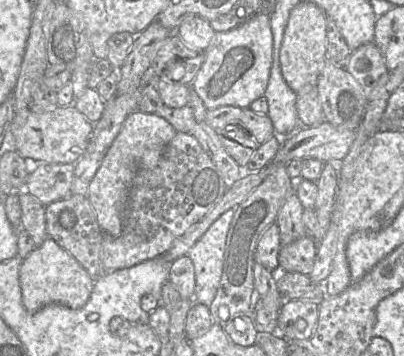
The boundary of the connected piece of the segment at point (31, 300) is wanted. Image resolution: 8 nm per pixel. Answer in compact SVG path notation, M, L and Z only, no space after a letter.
M50 236L42 245L35 247L23 258L19 271L22 303L28 312L36 312L42 307L58 303L72 309L83 307L92 292L94 281L79 262Z

